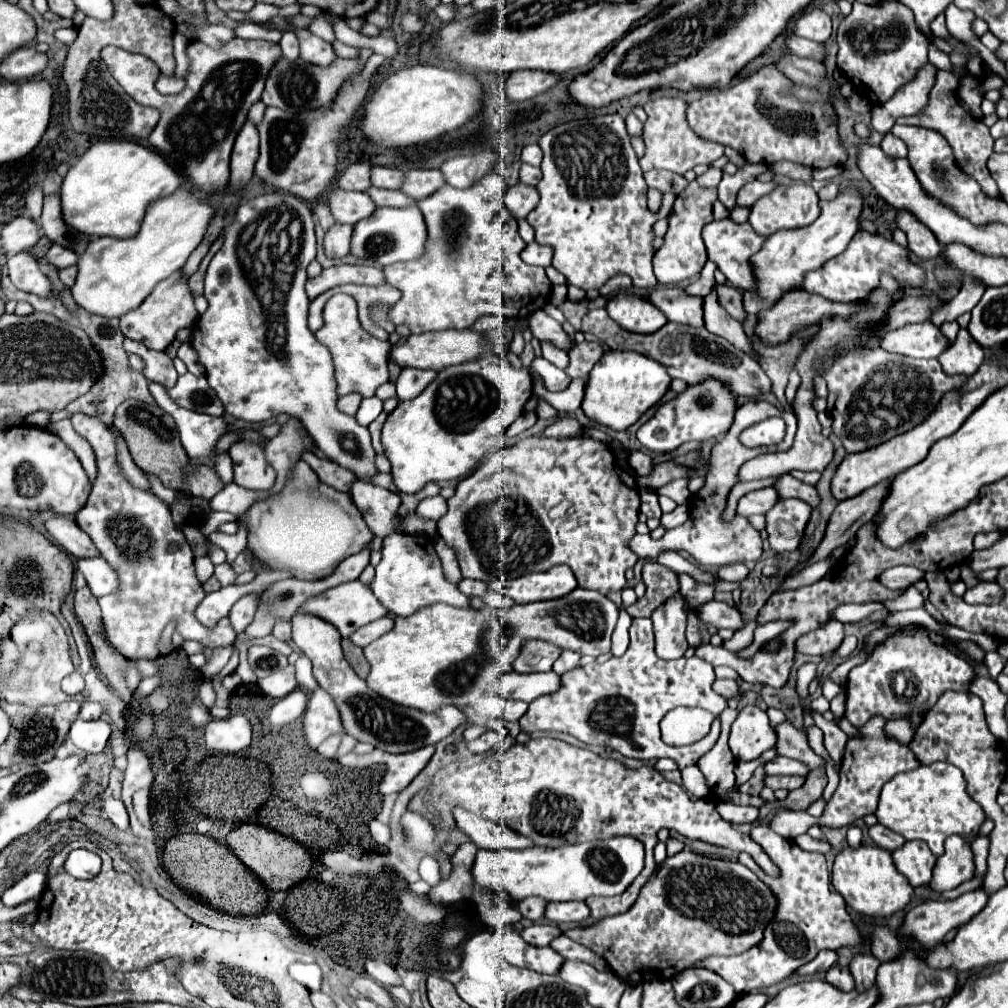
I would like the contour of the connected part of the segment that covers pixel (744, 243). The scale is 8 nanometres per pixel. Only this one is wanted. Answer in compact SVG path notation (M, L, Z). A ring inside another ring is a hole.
M721 219L721 221L711 221L703 227L703 241L707 247L709 259L727 277L731 287L739 287L743 291L757 293L757 279L753 273L751 255L755 255L761 249L761 245L765 243L765 237L757 235L749 223L735 223L731 219Z

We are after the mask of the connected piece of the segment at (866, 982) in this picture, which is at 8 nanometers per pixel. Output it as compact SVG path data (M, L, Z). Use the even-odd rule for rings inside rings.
M855 955L849 963L849 971L855 977L855 989L867 991L875 983L875 971L879 967L879 959L873 955Z

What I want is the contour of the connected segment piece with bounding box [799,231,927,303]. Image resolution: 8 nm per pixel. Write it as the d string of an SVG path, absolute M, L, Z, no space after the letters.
M859 231L845 253L839 257L833 257L831 261L825 261L823 267L817 271L809 271L803 275L803 281L799 283L801 291L807 291L811 295L821 295L829 301L867 301L871 293L879 287L881 275L887 273L899 283L899 291L891 295L893 301L901 299L907 291L907 287L923 287L927 283L925 269L921 265L915 265L909 261L909 249L897 245L895 241L883 237L883 235L871 235L867 231Z

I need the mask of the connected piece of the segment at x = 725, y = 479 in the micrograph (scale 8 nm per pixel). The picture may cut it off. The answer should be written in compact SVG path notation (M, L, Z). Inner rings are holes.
M747 401L743 403L737 413L735 413L735 421L731 425L731 429L725 433L723 439L717 439L717 443L711 447L711 465L705 473L705 485L689 499L689 519L675 529L669 529L661 539L654 540L650 534L636 534L635 539L629 543L629 549L635 551L639 558L649 558L656 560L663 551L687 551L697 565L701 567L723 567L723 565L731 565L731 563L749 563L749 561L759 561L761 553L763 553L763 541L759 531L749 523L747 517L743 515L735 515L731 521L725 521L723 513L727 509L727 497L731 493L731 489L735 487L735 483L739 481L739 469L743 463L747 463L749 459L761 455L761 453L777 453L777 451L787 451L793 445L793 437L797 431L797 417L793 411L785 411L785 409L777 409L775 405L767 403L767 401ZM771 415L777 415L781 419L785 419L787 423L787 435L785 441L781 441L779 445L771 445L771 447L757 447L757 449L747 449L739 443L739 433L753 425L759 423Z

